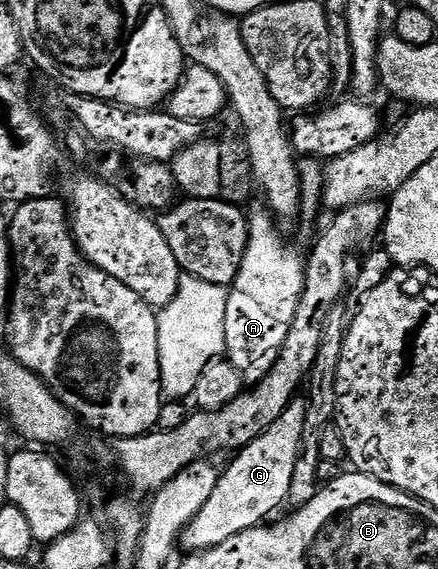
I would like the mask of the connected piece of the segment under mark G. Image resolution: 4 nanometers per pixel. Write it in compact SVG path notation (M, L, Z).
M294 399L289 406L251 443L247 443L236 454L229 466L224 466L219 483L215 483L215 492L199 515L187 523L179 538L180 548L189 553L199 553L222 545L227 539L239 535L248 529L268 522L273 512L288 502L291 491L291 474L295 471L295 459L299 459L299 447L303 439L303 419L306 402Z

